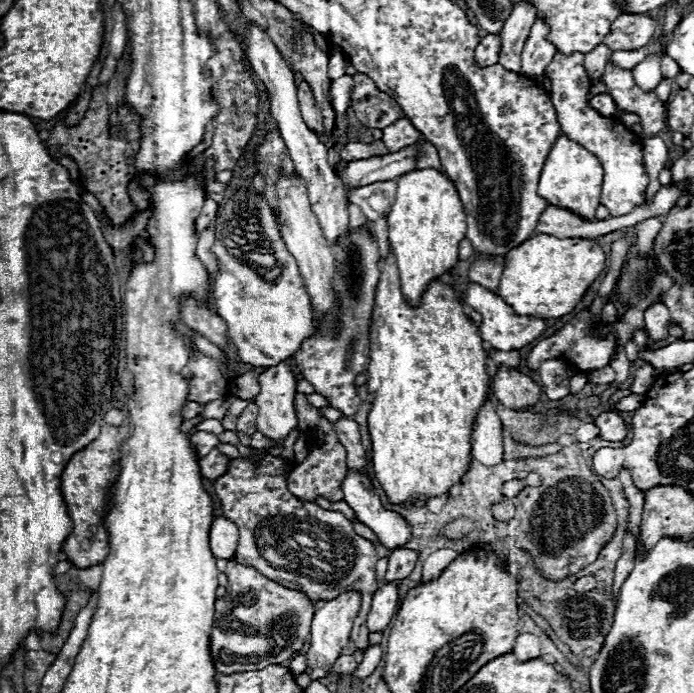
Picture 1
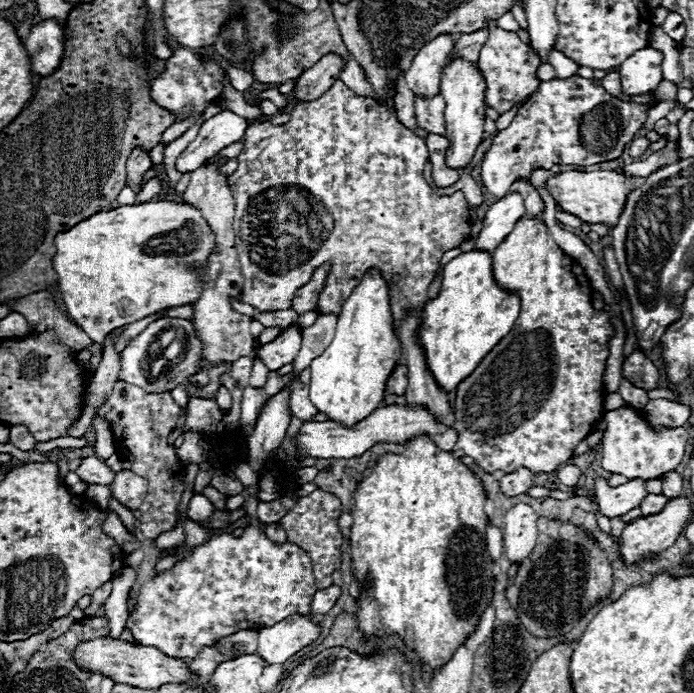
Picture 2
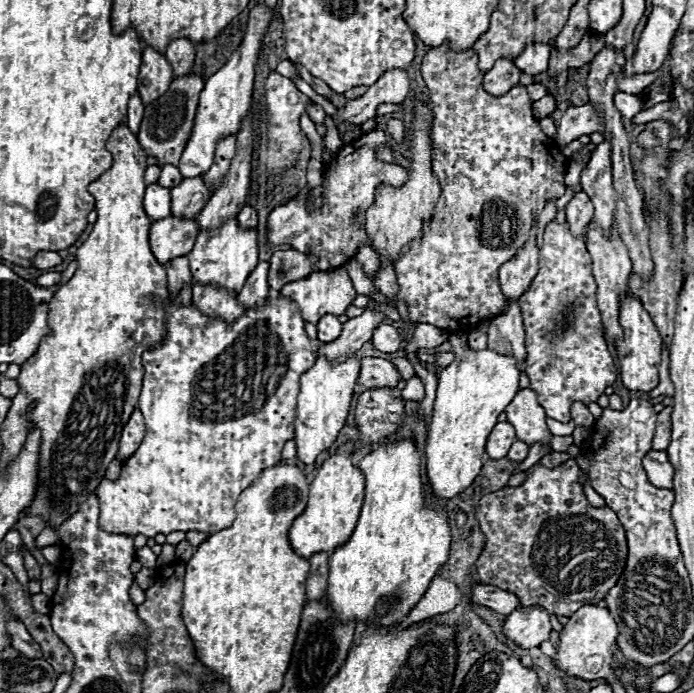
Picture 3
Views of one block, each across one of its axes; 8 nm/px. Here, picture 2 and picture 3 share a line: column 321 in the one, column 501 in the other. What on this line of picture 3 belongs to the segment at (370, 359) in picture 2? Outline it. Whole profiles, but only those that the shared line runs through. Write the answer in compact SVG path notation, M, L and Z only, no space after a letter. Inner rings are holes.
M450 338L456 360L438 374L432 420L426 432L426 478L434 500L450 500L464 492L480 474L486 460L486 440L498 416L518 392L516 362L492 350L466 350L466 340Z

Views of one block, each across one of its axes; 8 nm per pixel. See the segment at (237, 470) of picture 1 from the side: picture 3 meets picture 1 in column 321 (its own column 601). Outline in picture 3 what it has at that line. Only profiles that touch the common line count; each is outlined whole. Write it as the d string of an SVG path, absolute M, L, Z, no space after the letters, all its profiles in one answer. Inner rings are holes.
M574 460L562 462L556 468L546 468L546 466L542 466L538 462L532 468L528 468L526 474L528 476L526 476L526 480L520 486L516 486L516 488L504 488L504 490L498 490L498 492L490 492L490 494L486 494L486 496L480 498L480 502L476 506L476 520L478 520L478 526L480 526L482 534L486 536L486 546L484 546L482 554L480 554L480 558L476 560L476 572L478 572L480 584L498 586L502 590L512 592L514 596L518 596L520 606L542 606L544 610L548 610L548 612L552 612L556 616L572 616L582 606L602 602L604 596L606 596L606 592L618 582L618 578L620 578L620 574L622 574L622 570L626 566L626 564L622 564L622 536L624 536L624 528L622 528L616 512L612 512L608 506L604 506L604 508L590 506L590 502L584 496L582 484L578 482L580 468L578 468L578 464Z

